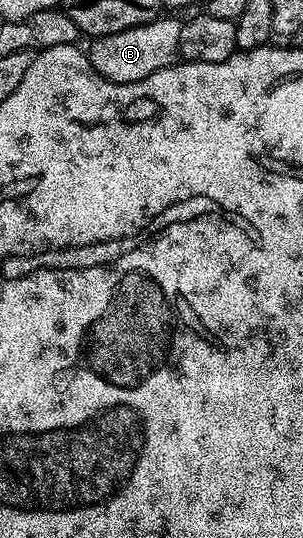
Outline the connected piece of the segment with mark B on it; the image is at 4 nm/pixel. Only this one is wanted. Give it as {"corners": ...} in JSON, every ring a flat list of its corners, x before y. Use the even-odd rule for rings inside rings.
{"corners":[[159,16,152,19,147,26,133,26,124,32,112,32,108,36,93,39,89,43,90,50,88,49,92,68,110,82,128,84,136,80,144,80,152,76,152,72,174,65,179,61,178,45,182,27,182,22,174,18,177,17]]}

